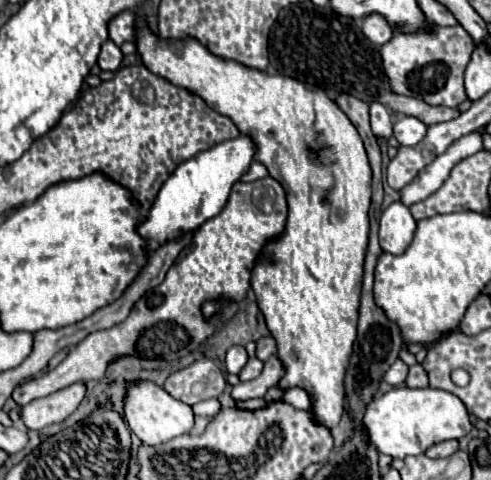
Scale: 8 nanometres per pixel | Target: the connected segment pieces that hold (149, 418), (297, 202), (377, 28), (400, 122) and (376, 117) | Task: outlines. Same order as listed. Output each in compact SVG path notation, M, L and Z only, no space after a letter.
M130 380L126 382L126 396L124 396L124 418L130 430L150 446L168 442L180 434L190 432L194 426L192 408L176 398L172 398L162 386L154 384L152 380Z
M136 12L136 20L134 20L134 28L136 28L136 48L138 54L144 62L146 68L150 68L150 72L170 80L176 86L182 86L194 94L198 94L210 108L214 108L216 112L228 116L242 134L248 134L254 138L258 152L256 152L256 160L262 162L268 168L268 174L278 180L286 192L286 200L288 200L288 220L286 220L286 228L282 232L282 236L276 242L270 242L264 252L262 252L262 260L256 264L256 268L252 270L252 290L256 294L258 306L266 318L268 330L272 332L274 340L276 340L276 348L278 348L278 358L282 360L286 372L280 378L278 386L282 390L288 388L304 388L310 398L312 398L312 414L318 420L318 424L322 424L324 428L332 430L334 426L338 426L342 414L344 414L344 372L346 372L346 364L350 360L352 354L352 344L356 340L356 322L358 322L358 304L360 304L360 288L362 288L362 268L364 268L364 258L366 258L366 248L368 248L368 230L370 230L370 222L368 222L368 210L370 210L370 184L372 184L372 170L368 166L368 156L362 144L362 138L358 136L358 132L354 132L354 124L350 124L350 120L346 120L346 114L342 112L342 108L338 108L338 104L326 94L324 88L318 86L308 86L298 78L290 78L284 74L268 74L266 70L258 72L256 68L242 68L242 64L238 64L236 60L222 60L220 56L214 56L206 46L198 44L198 40L194 38L186 38L186 40L162 40L162 36L156 36L150 26L148 26L148 18L140 12Z
M372 12L370 16L362 18L362 32L376 46L380 46L392 38L390 24L386 24L386 20L382 20L382 16L378 16L378 12Z
M400 116L394 124L394 138L400 146L416 146L426 136L428 126L414 116Z
M378 102L370 104L370 122L372 122L372 132L378 138L390 138L392 136L390 112L384 104L378 104Z

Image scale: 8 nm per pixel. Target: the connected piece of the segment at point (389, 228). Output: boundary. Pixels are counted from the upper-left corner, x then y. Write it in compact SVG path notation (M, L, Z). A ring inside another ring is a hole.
M402 202L390 204L381 212L379 243L388 254L402 254L410 246L416 232L416 220Z

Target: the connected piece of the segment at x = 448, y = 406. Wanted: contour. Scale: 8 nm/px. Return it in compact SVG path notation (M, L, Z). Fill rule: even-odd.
M398 386L390 392L374 398L366 410L364 424L370 432L372 444L378 452L388 454L392 458L404 458L410 454L422 454L432 444L462 438L472 430L470 414L458 396L446 390L436 388L408 388Z

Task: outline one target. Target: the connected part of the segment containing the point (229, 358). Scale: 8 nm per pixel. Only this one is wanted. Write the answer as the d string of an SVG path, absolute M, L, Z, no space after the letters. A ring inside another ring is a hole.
M244 346L228 348L228 352L226 352L226 370L230 374L238 374L242 370L242 366L246 364L246 360L248 360L248 356L246 356Z

